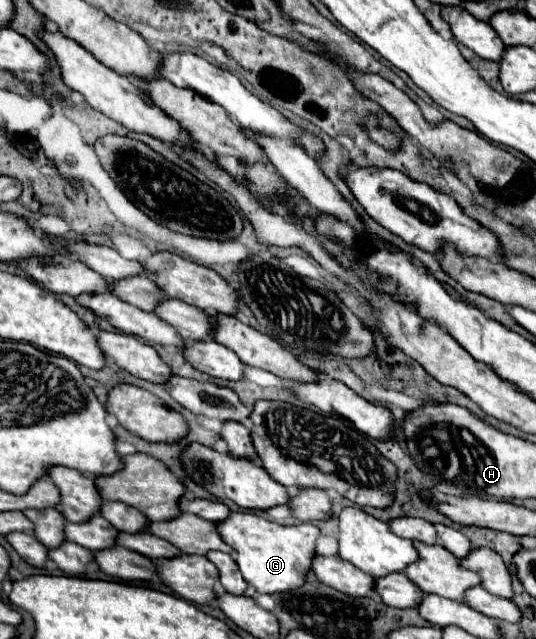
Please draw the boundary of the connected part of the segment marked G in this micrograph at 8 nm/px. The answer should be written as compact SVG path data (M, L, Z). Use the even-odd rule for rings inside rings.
M232 513L224 523L218 523L218 531L220 537L236 549L236 563L242 577L258 593L272 595L296 591L306 583L306 575L312 569L312 559L316 557L316 539L320 537L318 527L312 523L284 527L254 513Z

